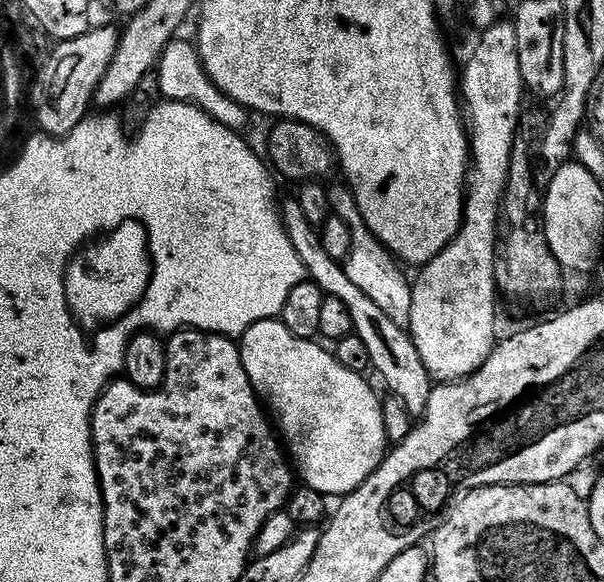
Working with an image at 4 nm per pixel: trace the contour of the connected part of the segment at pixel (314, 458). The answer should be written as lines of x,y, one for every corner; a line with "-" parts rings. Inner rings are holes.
277,318
259,320
239,336
243,368
247,368
247,376
258,395
262,399
269,398
268,409
277,413
276,425
280,437
287,447
288,457
299,467
300,481
324,496
344,496
373,477
387,453
381,415
382,399
369,387
365,374
356,374
351,372
351,368
343,368
332,349
325,347
324,350
320,344
320,341
300,338
287,332

